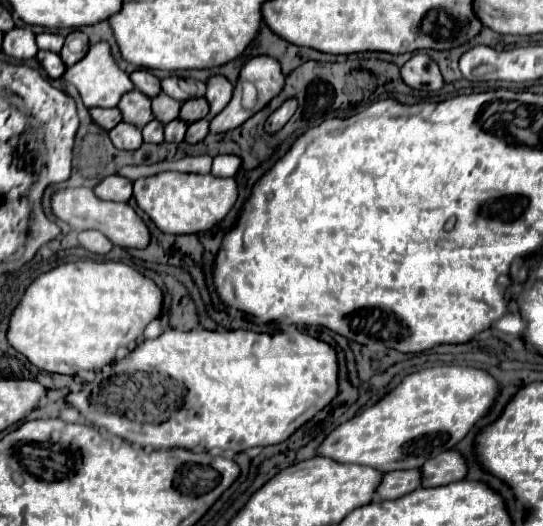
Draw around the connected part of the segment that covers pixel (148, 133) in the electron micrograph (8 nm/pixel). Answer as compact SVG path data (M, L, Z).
M153 120L151 124L147 124L143 128L143 140L145 142L153 142L153 144L161 144L165 140L165 136L163 136L163 124L159 120Z

